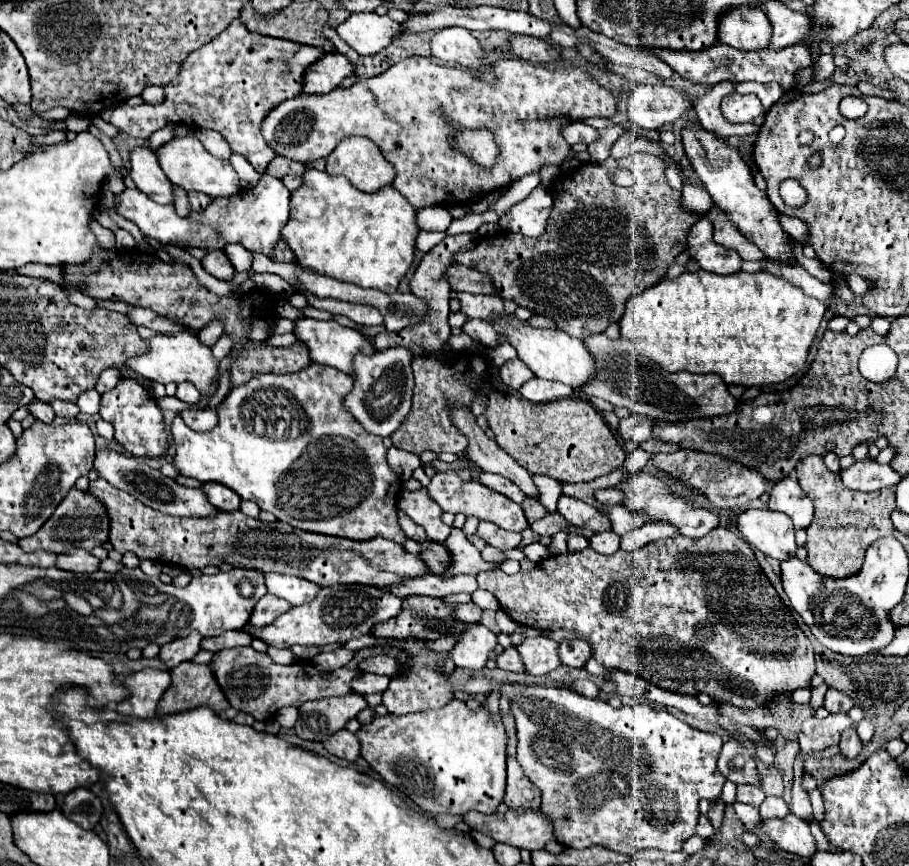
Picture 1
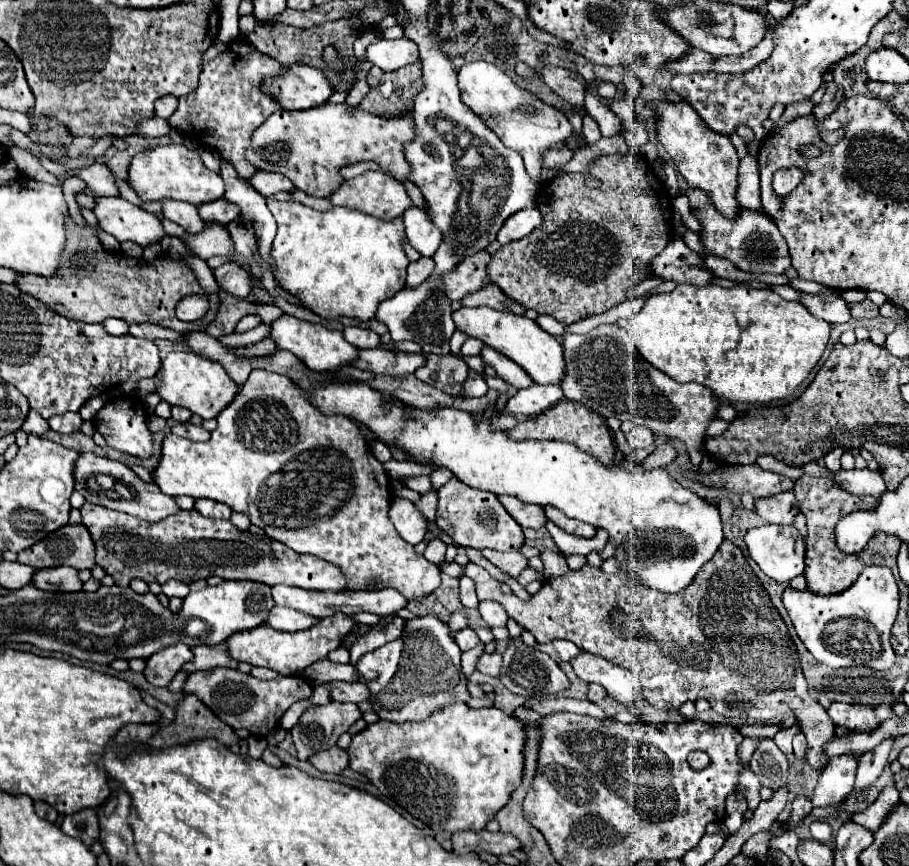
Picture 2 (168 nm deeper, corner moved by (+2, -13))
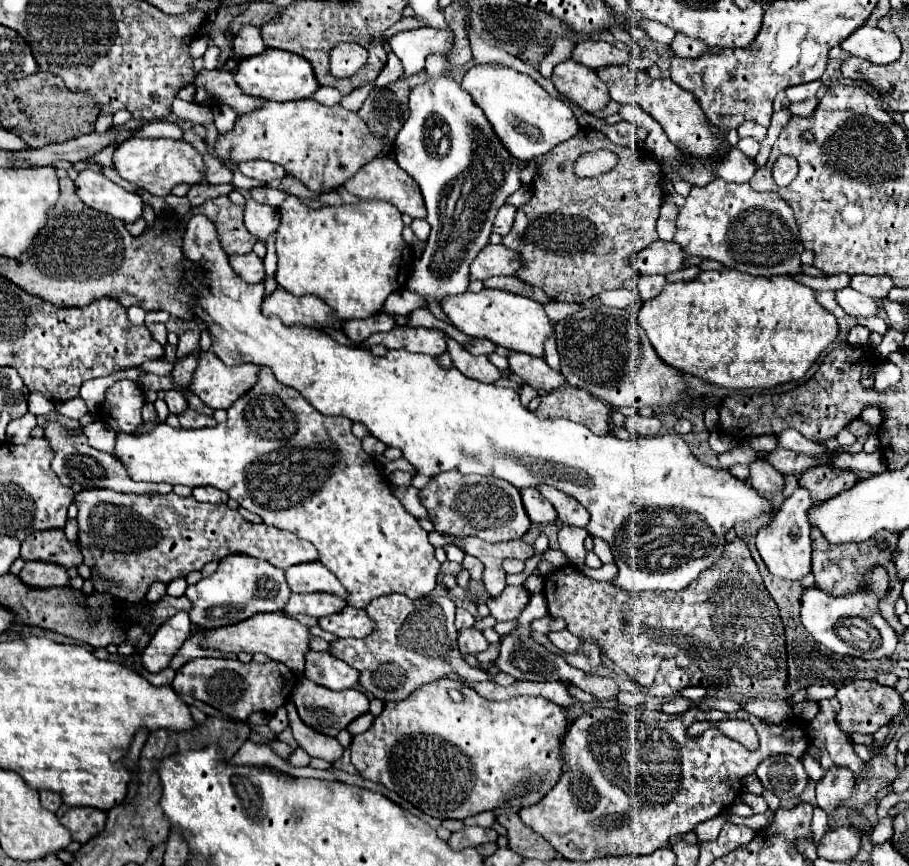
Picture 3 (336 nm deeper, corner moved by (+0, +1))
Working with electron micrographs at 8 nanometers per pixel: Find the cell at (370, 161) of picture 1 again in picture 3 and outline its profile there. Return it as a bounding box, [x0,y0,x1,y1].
[345,156,425,218]

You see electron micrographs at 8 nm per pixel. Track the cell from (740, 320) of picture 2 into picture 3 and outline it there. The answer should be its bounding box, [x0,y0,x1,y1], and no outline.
[637,268,839,391]

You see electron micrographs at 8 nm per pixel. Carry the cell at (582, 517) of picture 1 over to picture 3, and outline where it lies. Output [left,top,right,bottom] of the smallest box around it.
[539,484,589,526]

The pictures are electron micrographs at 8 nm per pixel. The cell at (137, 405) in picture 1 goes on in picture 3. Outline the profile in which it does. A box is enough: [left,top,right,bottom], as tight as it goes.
[99,380,145,434]

